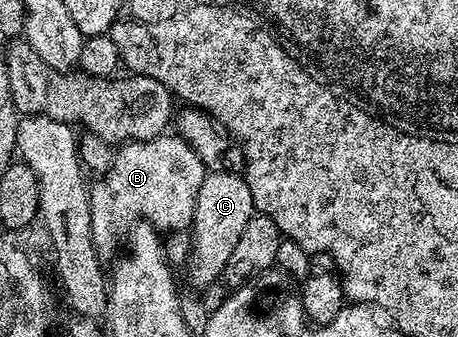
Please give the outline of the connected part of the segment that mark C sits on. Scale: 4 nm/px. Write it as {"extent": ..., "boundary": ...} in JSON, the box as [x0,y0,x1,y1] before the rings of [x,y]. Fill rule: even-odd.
{"extent":[184,173,255,286],"boundary":[[[207,173],[204,184],[200,184],[200,196],[196,200],[190,260],[184,270],[192,285],[210,286],[225,275],[228,256],[232,256],[248,220],[255,214],[252,192],[248,192],[248,184],[242,174]]]}

